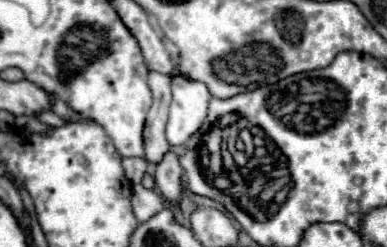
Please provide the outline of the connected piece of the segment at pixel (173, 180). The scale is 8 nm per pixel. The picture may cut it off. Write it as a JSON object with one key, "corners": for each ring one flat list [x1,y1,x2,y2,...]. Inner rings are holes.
{"corners":[[172,150,166,152,166,156,156,164,154,180,156,180,160,194,166,200,170,200,170,202,180,200,180,196,182,196,182,166,180,166,176,152,172,152]]}

